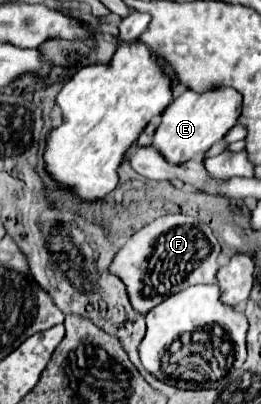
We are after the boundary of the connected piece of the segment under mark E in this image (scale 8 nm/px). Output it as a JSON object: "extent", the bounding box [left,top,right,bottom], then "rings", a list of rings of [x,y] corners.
{"extent":[153,88,241,164],"rings":[[[221,88],[215,92],[191,92],[187,90],[175,98],[163,112],[161,124],[153,134],[153,146],[161,156],[171,164],[183,164],[195,154],[207,152],[215,142],[219,142],[229,128],[235,126],[237,116],[241,114],[241,94],[233,88]]]}

